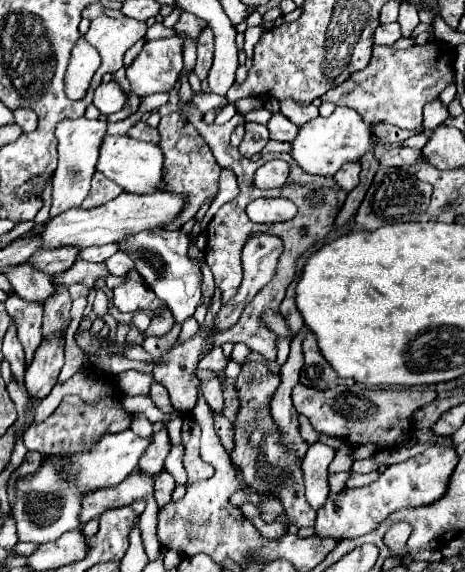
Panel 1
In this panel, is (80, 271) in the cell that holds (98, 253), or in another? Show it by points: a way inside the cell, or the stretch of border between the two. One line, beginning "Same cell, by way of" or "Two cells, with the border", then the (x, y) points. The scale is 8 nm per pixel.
Two cells, with the border (76, 260), (83, 259), (87, 262), (104, 263)

